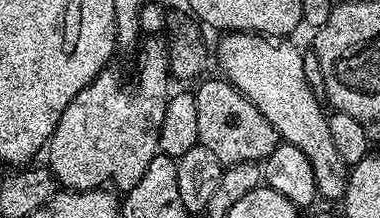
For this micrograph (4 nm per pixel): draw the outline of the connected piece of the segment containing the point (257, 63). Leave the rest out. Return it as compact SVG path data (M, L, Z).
M230 32L220 39L217 60L225 71L222 72L224 79L248 96L284 143L299 146L299 150L307 154L307 162L311 162L315 174L318 197L322 201L344 201L350 165L343 162L331 138L329 116L321 109L322 101L309 88L303 52L292 44L292 39L259 36L255 32Z

